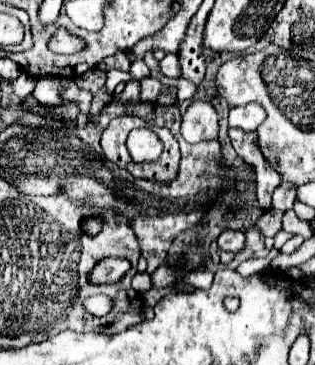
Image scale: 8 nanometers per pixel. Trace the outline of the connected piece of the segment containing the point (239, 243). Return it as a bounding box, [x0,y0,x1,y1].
[218,229,246,253]

